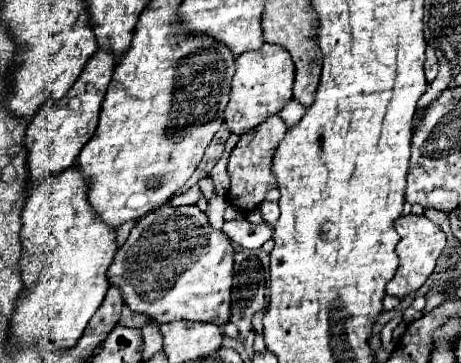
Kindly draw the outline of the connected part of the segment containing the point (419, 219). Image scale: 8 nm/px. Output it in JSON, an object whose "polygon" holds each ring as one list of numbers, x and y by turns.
{"polygon":[[409,214,409,216,399,216,395,220,395,228,401,236,399,244,397,244,397,256,399,256,399,268,393,276,393,280,387,284,387,294,395,296,395,298,405,298,413,292,417,292,425,280,433,274,435,270,435,262,441,254,441,250,445,248,445,234,441,232,439,226,435,226,429,218,425,218,423,214]]}

